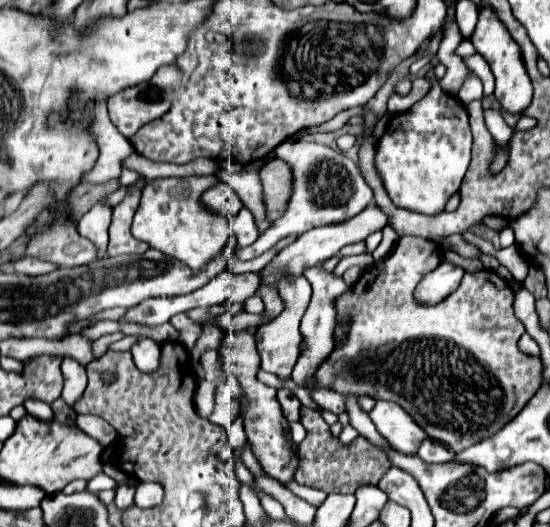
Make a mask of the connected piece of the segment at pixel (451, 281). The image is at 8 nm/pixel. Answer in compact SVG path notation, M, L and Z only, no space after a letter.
M442 260L438 268L422 276L420 284L416 286L414 300L418 304L438 304L442 298L450 296L460 286L462 274L464 274L462 268Z

